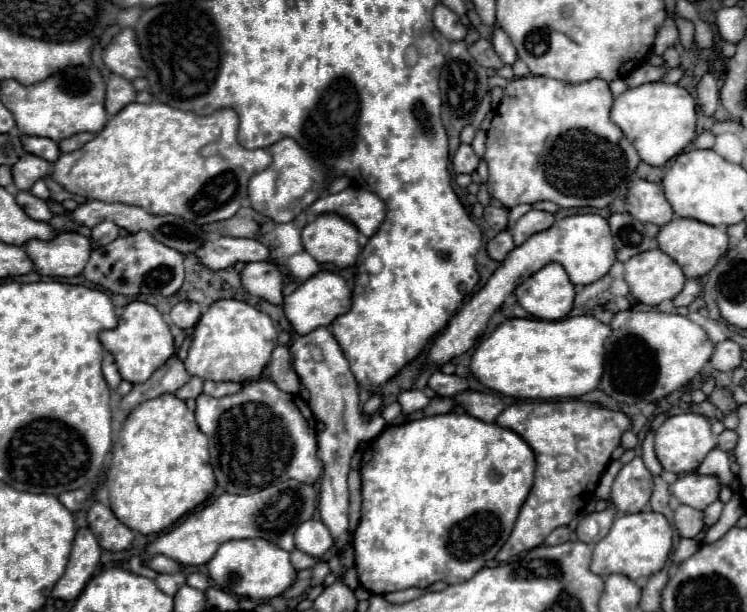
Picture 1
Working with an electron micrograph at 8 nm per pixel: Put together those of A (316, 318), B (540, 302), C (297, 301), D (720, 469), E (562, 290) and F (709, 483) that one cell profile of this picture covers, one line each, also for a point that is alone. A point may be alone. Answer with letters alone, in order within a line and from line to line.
A C
B E
D
F

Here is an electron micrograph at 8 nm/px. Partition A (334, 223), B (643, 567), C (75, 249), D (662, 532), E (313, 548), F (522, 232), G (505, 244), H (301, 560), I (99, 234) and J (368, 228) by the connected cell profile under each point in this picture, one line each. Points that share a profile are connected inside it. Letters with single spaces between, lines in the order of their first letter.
A
B D
C
E
F
G
H
I
J

